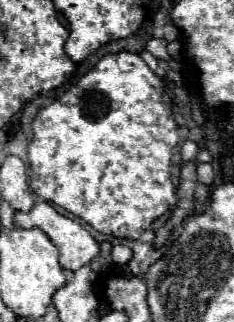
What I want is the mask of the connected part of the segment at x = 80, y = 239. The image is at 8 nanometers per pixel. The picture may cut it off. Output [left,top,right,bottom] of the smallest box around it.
[16,202,100,270]

